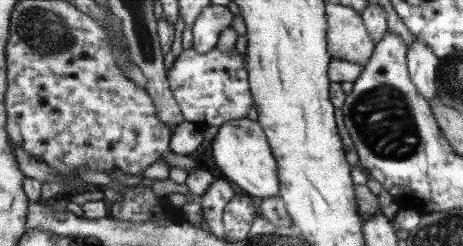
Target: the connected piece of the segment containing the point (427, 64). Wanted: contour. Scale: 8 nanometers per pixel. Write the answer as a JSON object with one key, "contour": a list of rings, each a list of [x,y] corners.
{"contour":[[[413,38],[413,44],[407,48],[410,78],[418,91],[428,101],[435,98],[437,83],[435,82],[436,68],[439,57],[419,38]]]}

